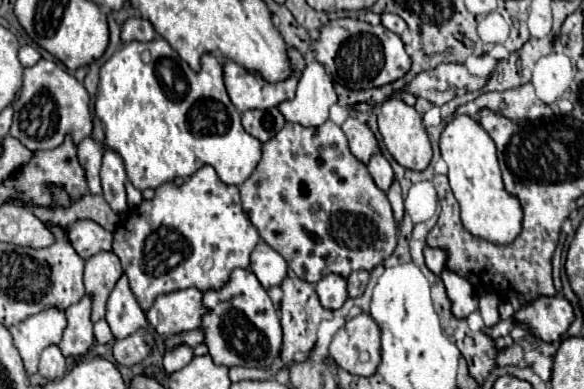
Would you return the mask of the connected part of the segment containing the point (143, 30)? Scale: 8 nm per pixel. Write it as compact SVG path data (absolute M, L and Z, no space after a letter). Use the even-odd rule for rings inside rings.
M133 16L127 18L123 28L121 28L121 40L123 42L131 42L131 40L139 40L139 42L151 42L155 38L155 30L151 26L149 20L141 18L141 16Z

